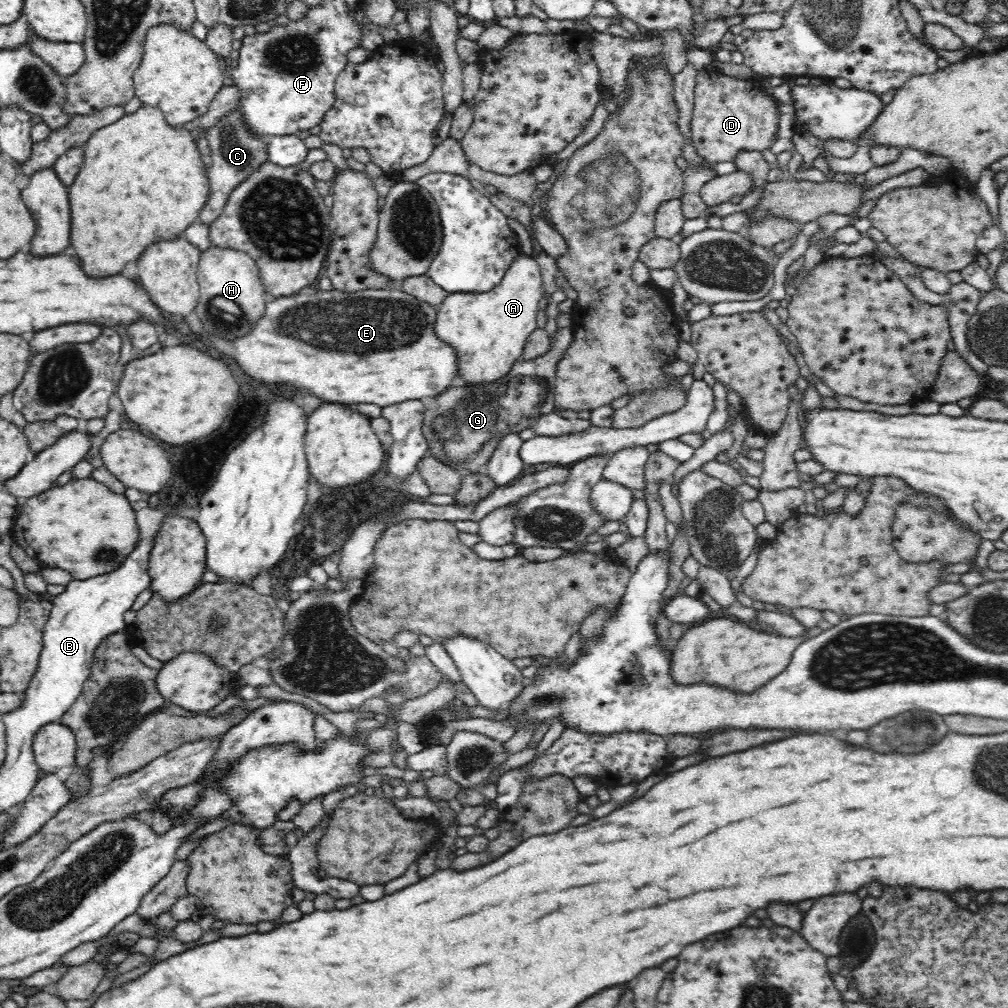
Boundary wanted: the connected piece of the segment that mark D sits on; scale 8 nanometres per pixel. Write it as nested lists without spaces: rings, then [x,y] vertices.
[[[705,66],[696,73],[691,119],[691,140],[702,160],[712,163],[732,162],[740,152],[769,150],[775,144],[775,136],[779,130],[779,107],[777,99],[762,91],[756,81],[738,80],[718,74],[718,70],[707,70]]]

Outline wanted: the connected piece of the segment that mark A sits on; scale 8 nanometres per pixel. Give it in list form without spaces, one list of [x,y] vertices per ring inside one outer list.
[[[517,254],[496,288],[488,292],[452,292],[437,307],[436,336],[456,351],[459,376],[466,385],[486,385],[506,376],[523,354],[524,344],[538,326],[536,313],[542,298],[542,278],[536,259]]]

